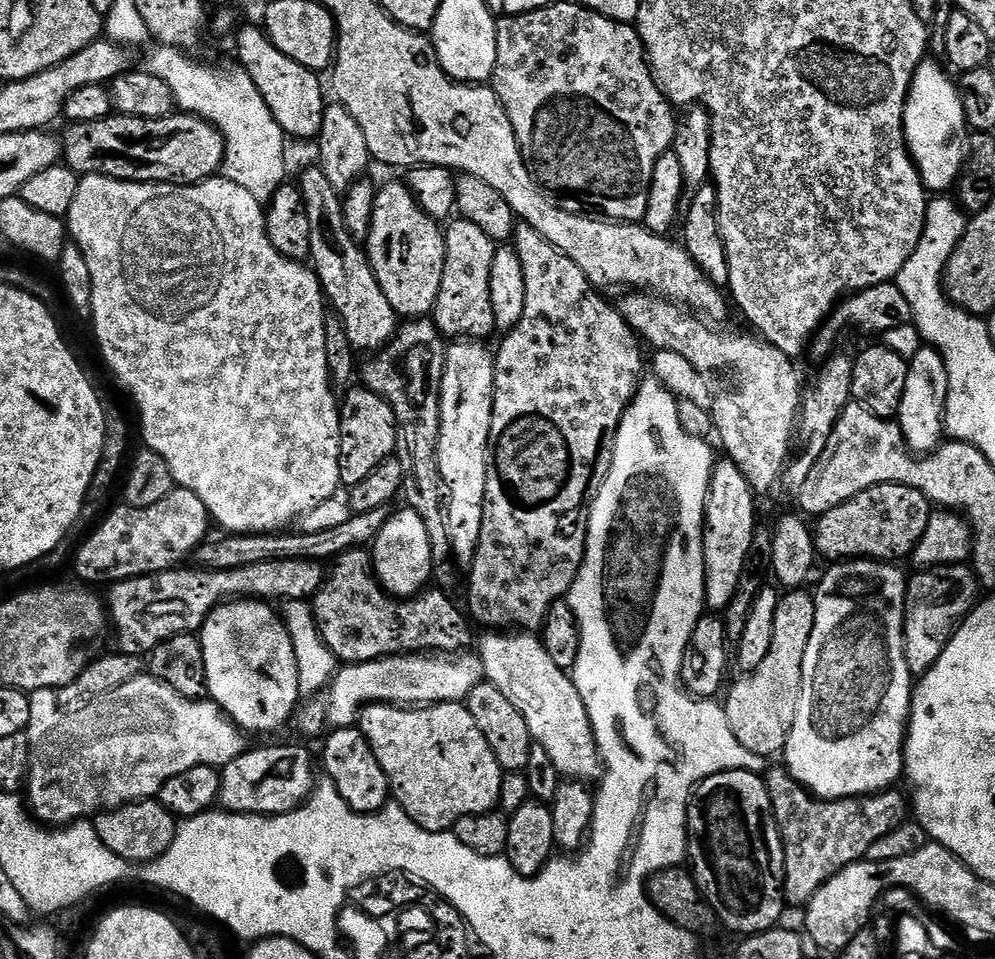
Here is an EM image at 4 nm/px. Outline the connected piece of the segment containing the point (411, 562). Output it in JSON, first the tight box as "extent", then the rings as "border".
{"extent":[372,508,432,598],"border":[[[402,508],[402,511],[393,513],[383,530],[378,534],[372,544],[373,568],[376,571],[380,583],[392,595],[401,598],[415,597],[417,592],[423,591],[425,586],[431,581],[432,559],[430,558],[430,540],[426,532],[425,523],[416,511],[409,508]]]}

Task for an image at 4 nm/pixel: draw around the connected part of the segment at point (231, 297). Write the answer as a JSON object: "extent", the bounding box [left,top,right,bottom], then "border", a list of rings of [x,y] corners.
{"extent":[66,174,342,534],"border":[[[217,174],[217,175],[215,175],[215,176],[212,176],[212,177],[211,177],[211,178],[210,178],[210,179],[208,179],[208,180],[203,180],[203,182],[202,182],[202,183],[200,183],[200,184],[138,184],[138,183],[136,183],[136,181],[134,181],[134,180],[115,180],[115,179],[114,179],[114,178],[110,178],[110,177],[109,177],[109,176],[84,176],[84,177],[83,177],[83,179],[81,179],[81,182],[80,182],[80,185],[79,185],[79,186],[78,186],[78,194],[74,194],[74,202],[73,202],[73,203],[72,203],[72,205],[71,205],[71,206],[70,206],[70,210],[69,210],[69,211],[68,211],[68,214],[67,214],[67,217],[66,217],[66,227],[67,227],[67,230],[68,230],[68,235],[69,235],[69,237],[70,237],[70,240],[71,240],[71,243],[73,243],[73,244],[77,244],[77,246],[79,246],[79,248],[80,248],[80,249],[81,249],[81,250],[82,250],[82,258],[86,258],[86,266],[90,266],[90,282],[91,282],[91,283],[92,283],[92,310],[91,310],[91,313],[90,313],[90,319],[92,319],[92,328],[93,328],[93,330],[94,330],[94,331],[96,331],[96,340],[97,340],[97,342],[98,342],[98,343],[100,343],[100,352],[101,352],[101,354],[102,354],[102,355],[104,355],[104,360],[105,360],[105,362],[106,362],[106,363],[108,363],[108,364],[109,364],[109,366],[110,366],[110,367],[112,367],[112,372],[113,372],[113,374],[114,374],[114,375],[116,375],[116,376],[117,376],[117,378],[118,378],[118,379],[120,379],[120,380],[121,380],[121,382],[122,382],[122,383],[124,383],[124,384],[125,384],[125,386],[126,386],[126,387],[128,387],[128,392],[129,392],[129,394],[130,394],[130,395],[132,395],[132,400],[133,400],[133,402],[134,402],[134,403],[136,403],[136,408],[137,408],[137,410],[138,410],[138,411],[140,411],[140,428],[141,428],[141,430],[142,430],[142,431],[144,431],[144,440],[145,440],[145,442],[146,442],[146,443],[148,443],[148,444],[145,444],[145,445],[146,445],[146,448],[147,448],[147,451],[150,451],[150,452],[157,452],[157,453],[158,453],[158,454],[162,454],[162,458],[166,458],[166,466],[170,466],[170,474],[174,474],[174,478],[175,478],[175,479],[176,479],[176,482],[177,482],[177,485],[179,485],[179,487],[182,487],[182,488],[185,488],[185,489],[186,489],[186,490],[194,490],[194,494],[198,494],[198,498],[202,498],[202,502],[203,502],[203,503],[204,503],[204,505],[206,505],[206,510],[207,510],[207,511],[208,511],[208,515],[209,515],[209,517],[211,517],[211,519],[212,519],[212,520],[213,520],[213,521],[215,521],[215,523],[216,523],[216,520],[217,520],[217,522],[218,522],[218,523],[220,523],[220,524],[221,524],[221,526],[222,526],[222,527],[224,527],[224,528],[225,528],[225,530],[226,530],[226,531],[224,531],[224,532],[225,532],[225,533],[228,533],[228,534],[245,534],[245,533],[279,533],[279,532],[280,532],[280,531],[281,531],[281,530],[284,530],[284,529],[287,529],[287,528],[288,528],[288,527],[289,527],[289,526],[287,526],[287,524],[292,524],[292,525],[295,525],[295,524],[296,524],[296,523],[297,523],[297,521],[299,521],[299,519],[300,519],[300,517],[301,517],[301,516],[305,516],[305,514],[306,514],[306,513],[307,513],[307,512],[309,512],[309,511],[310,511],[310,510],[314,510],[314,506],[322,506],[322,502],[326,502],[326,501],[327,501],[327,500],[328,500],[328,499],[329,499],[329,498],[331,498],[331,497],[332,497],[332,496],[334,496],[334,495],[337,495],[337,493],[339,493],[339,492],[340,492],[340,491],[341,491],[341,488],[342,488],[342,485],[341,485],[341,483],[340,483],[340,409],[341,409],[341,405],[340,405],[340,404],[339,404],[339,403],[338,403],[338,396],[335,396],[335,394],[336,394],[336,395],[337,395],[337,393],[336,393],[336,392],[335,392],[335,391],[334,391],[334,385],[333,385],[333,382],[332,382],[332,371],[330,371],[330,370],[329,370],[329,369],[328,369],[328,359],[327,359],[327,358],[326,358],[326,326],[325,326],[325,325],[324,325],[324,317],[325,317],[325,315],[326,315],[326,297],[325,297],[325,295],[324,295],[324,289],[323,289],[323,288],[321,288],[321,287],[320,287],[320,279],[318,279],[318,278],[317,278],[317,276],[316,276],[316,274],[315,274],[315,271],[313,271],[313,269],[312,269],[312,268],[311,268],[311,267],[309,267],[309,265],[308,265],[308,264],[307,264],[307,263],[304,263],[304,262],[301,262],[301,261],[298,261],[298,260],[291,260],[291,259],[290,259],[290,258],[286,258],[286,257],[285,257],[285,256],[283,256],[283,255],[282,255],[282,254],[278,254],[278,250],[274,250],[274,246],[273,246],[273,245],[272,245],[272,243],[271,243],[271,242],[270,242],[270,238],[269,238],[269,237],[268,237],[268,227],[267,227],[267,226],[266,226],[266,208],[265,208],[265,205],[264,205],[264,204],[263,204],[263,203],[262,203],[262,202],[261,202],[261,200],[259,200],[259,199],[258,199],[258,198],[254,198],[254,194],[250,194],[250,190],[246,190],[246,189],[245,189],[245,188],[244,188],[244,187],[243,187],[243,186],[238,186],[238,182],[230,182],[230,181],[229,181],[229,180],[228,180],[228,179],[227,179],[227,178],[226,178],[226,177],[224,177],[224,175],[222,175],[222,174]]]}

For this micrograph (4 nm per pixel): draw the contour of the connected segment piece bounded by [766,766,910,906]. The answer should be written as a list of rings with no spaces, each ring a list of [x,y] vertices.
[[[779,767],[767,769],[766,783],[776,815],[776,825],[781,838],[784,839],[784,899],[789,905],[807,906],[810,898],[814,898],[816,891],[830,878],[834,878],[834,874],[865,859],[870,846],[874,846],[878,838],[883,838],[885,834],[890,834],[890,830],[909,823],[910,800],[905,793],[903,796],[902,793],[896,792],[897,790],[875,792],[869,796],[851,796],[841,800],[821,800],[807,788],[800,787],[789,774],[787,767]]]

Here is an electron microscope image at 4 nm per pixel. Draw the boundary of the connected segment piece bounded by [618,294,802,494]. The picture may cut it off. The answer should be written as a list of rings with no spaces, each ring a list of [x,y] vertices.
[[[628,294],[624,301],[619,301],[618,307],[624,321],[636,331],[641,341],[648,343],[649,340],[653,349],[672,352],[680,360],[690,361],[697,372],[709,377],[716,376],[717,382],[724,384],[724,389],[710,403],[710,411],[715,435],[720,435],[720,440],[728,451],[725,452],[727,459],[735,462],[738,470],[742,470],[753,493],[768,492],[775,484],[779,485],[794,452],[794,433],[798,428],[802,399],[802,380],[800,384],[800,372],[792,365],[795,364],[793,357],[787,356],[756,334],[743,336],[740,332],[715,332],[714,329],[707,328],[712,326],[705,323],[699,315],[693,314],[687,307],[665,300],[662,296]]]

